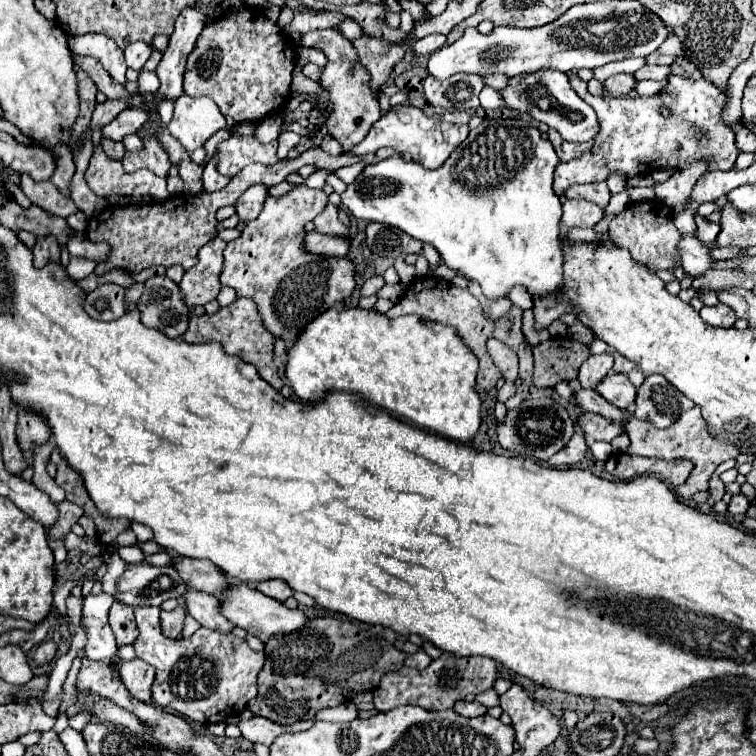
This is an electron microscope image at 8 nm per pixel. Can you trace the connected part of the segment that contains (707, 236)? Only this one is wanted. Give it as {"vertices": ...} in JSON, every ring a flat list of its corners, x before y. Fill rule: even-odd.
{"vertices":[[697,216,695,222,697,222,697,238,703,244,713,244,715,238,717,238,717,234,719,234,719,230,721,230,719,224,713,224,713,222,705,220,703,216]]}

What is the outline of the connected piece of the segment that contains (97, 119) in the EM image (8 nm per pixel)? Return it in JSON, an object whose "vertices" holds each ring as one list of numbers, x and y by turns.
{"vertices":[[105,100,103,104,95,104,93,118,91,118,91,128,103,128,107,122,115,120,117,114,127,108,127,100]]}

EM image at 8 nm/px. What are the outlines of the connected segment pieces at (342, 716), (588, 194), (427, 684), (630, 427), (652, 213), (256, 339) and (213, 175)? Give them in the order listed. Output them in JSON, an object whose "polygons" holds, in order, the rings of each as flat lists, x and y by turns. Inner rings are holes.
{"polygons":[[[343,704,337,708,329,708,329,710,321,710,315,716,317,720,329,720,329,722,351,722,357,718,357,706,355,704]],[[597,182,597,184,575,184,571,188,567,188,565,196,571,200,571,198,585,198,585,200,591,200,599,206,607,206,609,204,609,188,605,182]],[[443,652,437,660,433,660,425,670,401,668,397,672,385,674,379,686,373,690,373,704,379,712,387,712,401,704,421,706,429,712,441,712,453,708,457,700,465,700,469,694,477,696,479,692,491,690,495,682,495,662,491,658,455,658,453,654]],[[693,406,691,410,683,412,671,426,667,428,655,428,651,422,639,420,639,418,631,418,625,426,625,432,631,438,631,446,627,448,627,454,637,454,637,456,647,456,647,458,663,458,663,460,671,460,671,458,689,458,695,468,689,474,687,482,681,484,679,488,675,488,675,492,683,498,689,500,695,492,707,490,709,488,709,478,715,472,715,468,725,462,727,458,737,458,739,450,735,450,735,446,725,444,725,442,717,442,711,438,711,434,707,434,707,426,703,426,701,420,701,408]],[[649,200,649,202,633,202,623,212,619,212,609,222,609,234,613,238,615,246,623,246,631,252,631,256,649,266,653,272,663,268,675,268,675,260,679,260,679,254,675,246,679,244,679,230,673,224,673,214,667,204,661,200]],[[237,298,233,304,221,308,213,316,191,314,189,316,189,326,187,326,185,334,181,336,181,340,189,342,189,344,203,344,205,340,219,340,227,354,239,356,243,362,253,364,257,368,259,376,265,382,269,382,275,390,281,390,281,386,283,386,283,382,277,374,277,366,273,364,273,342,275,342,275,338,273,338,271,332,265,330,263,322,261,322,261,316,259,316,259,310,257,310,257,306,251,298]],[[209,162,209,164,205,166,205,170,203,170,203,184,205,184,205,190,207,190,207,192,221,190,223,186,227,186,227,182,229,182,229,180,231,180,231,178,221,176,221,174,215,170,213,162]]]}

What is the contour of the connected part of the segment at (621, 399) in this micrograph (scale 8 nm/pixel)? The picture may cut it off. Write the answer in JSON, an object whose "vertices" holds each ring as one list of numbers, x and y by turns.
{"vertices":[[609,374,597,384,595,390,599,394,603,394,603,398,609,404,613,404,613,406,617,406,621,410,625,410,631,402,635,402,635,394,637,394,637,390,629,382,627,374]]}

